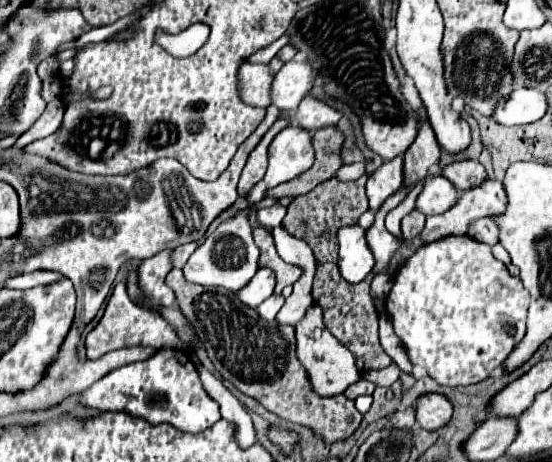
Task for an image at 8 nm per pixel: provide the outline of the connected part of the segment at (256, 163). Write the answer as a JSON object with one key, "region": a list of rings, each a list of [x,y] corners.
{"region":[[[280,117],[280,119],[272,125],[272,129],[262,137],[262,141],[256,145],[256,149],[250,153],[248,163],[246,163],[246,167],[244,167],[242,175],[240,175],[240,181],[238,181],[238,195],[240,195],[240,197],[248,197],[250,189],[264,177],[266,167],[268,167],[268,155],[266,155],[266,153],[268,153],[268,145],[272,143],[272,139],[274,139],[284,127],[288,127],[288,119]]]}

